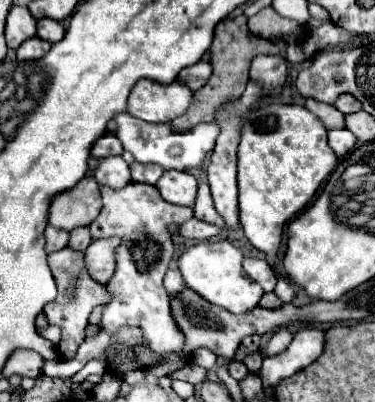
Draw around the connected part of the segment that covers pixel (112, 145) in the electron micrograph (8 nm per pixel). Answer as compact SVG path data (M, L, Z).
M106 133L102 135L94 147L92 147L92 155L102 159L102 157L110 157L110 155L122 155L122 145L120 145L120 139L114 135L114 133Z

